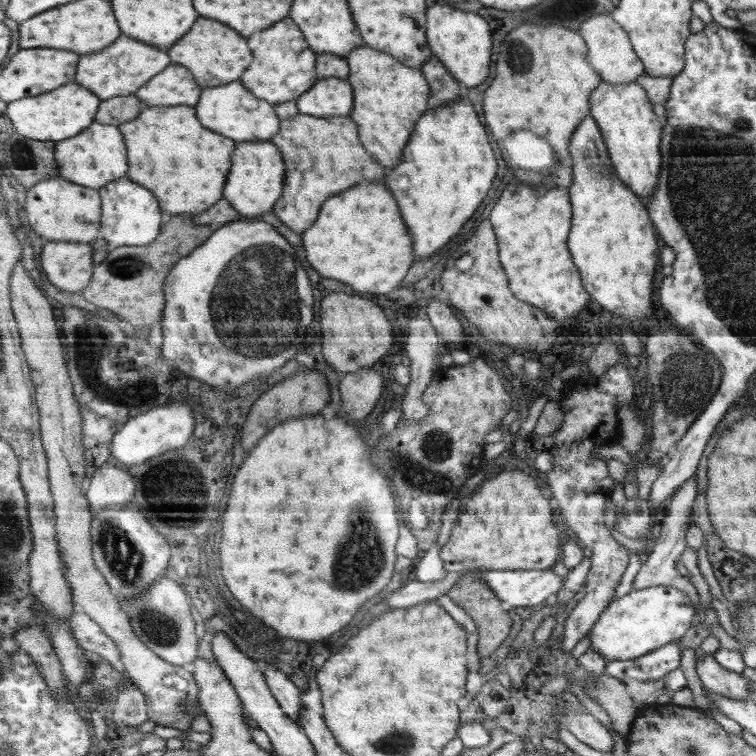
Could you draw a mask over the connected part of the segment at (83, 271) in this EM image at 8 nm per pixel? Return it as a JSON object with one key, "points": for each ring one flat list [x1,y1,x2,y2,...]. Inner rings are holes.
{"points":[[48,241,42,264,53,285,70,292,83,292,95,278,95,248,90,243]]}

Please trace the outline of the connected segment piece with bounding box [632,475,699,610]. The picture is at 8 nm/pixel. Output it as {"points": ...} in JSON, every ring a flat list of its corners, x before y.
{"points":[[692,475,690,479,677,488,670,500,667,501,664,506,664,519,660,536,658,536,655,544,649,547,649,551,644,555,642,566,636,574,632,586,632,590,640,590,658,585,678,588,682,592,687,593,691,604,694,604,696,610,699,600,698,591,696,591,696,587,690,583,689,577,680,575,675,564,680,560,680,556,682,552,684,552,684,548,686,548,686,532,692,521,693,504,695,504,695,500,697,496,699,496,699,488,697,486,699,486,697,478,695,475]]}

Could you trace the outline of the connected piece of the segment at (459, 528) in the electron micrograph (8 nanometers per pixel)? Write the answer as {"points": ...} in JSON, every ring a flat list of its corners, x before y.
{"points":[[499,471,481,482,476,494,472,496,459,513,458,522,453,527,449,540,439,550,444,570,448,573,464,573,468,570,486,568,492,570,546,570,560,558,560,534,552,524,550,502,540,494,536,480,524,472]]}

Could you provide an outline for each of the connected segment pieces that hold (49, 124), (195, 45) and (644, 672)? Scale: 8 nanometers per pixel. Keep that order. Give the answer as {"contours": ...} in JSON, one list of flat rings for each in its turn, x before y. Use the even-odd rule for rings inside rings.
{"contours":[[[75,81,40,96,10,101,7,112,20,135,35,140,63,141,82,134,96,123,103,102,92,89]],[[200,18,200,24,196,24,194,30,184,40,176,43,169,52,173,62,191,68,200,86,207,89,224,86,241,78,254,59,250,45,246,44,247,37,236,32,236,29,224,26,222,22,212,18]],[[680,639,650,652,645,658,606,664,605,674,624,681,660,681,680,666]]]}

